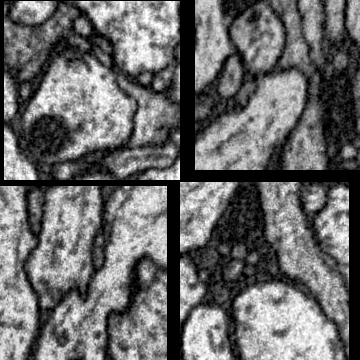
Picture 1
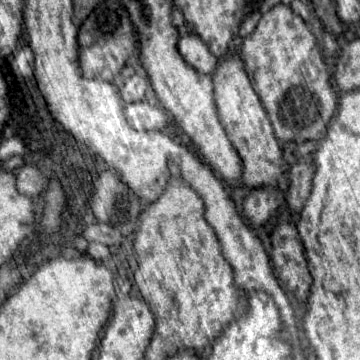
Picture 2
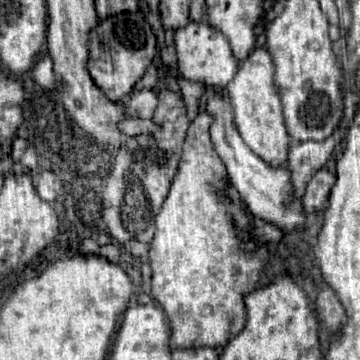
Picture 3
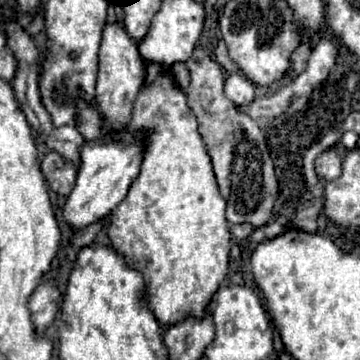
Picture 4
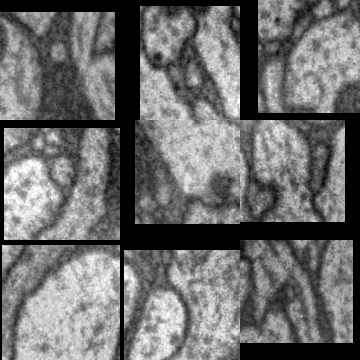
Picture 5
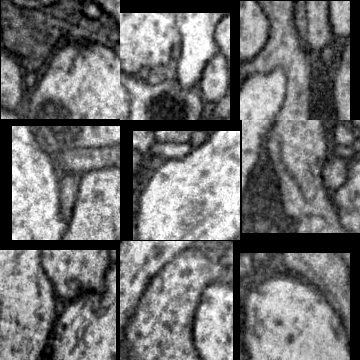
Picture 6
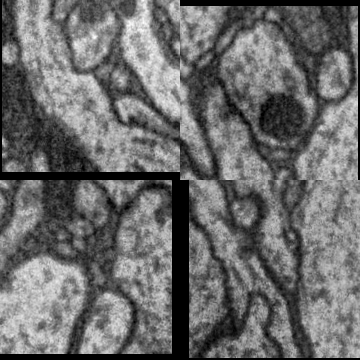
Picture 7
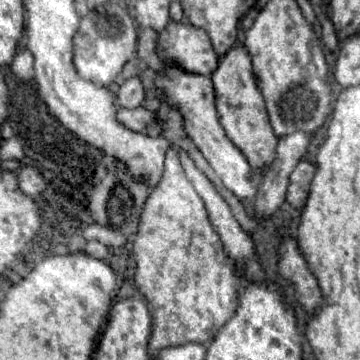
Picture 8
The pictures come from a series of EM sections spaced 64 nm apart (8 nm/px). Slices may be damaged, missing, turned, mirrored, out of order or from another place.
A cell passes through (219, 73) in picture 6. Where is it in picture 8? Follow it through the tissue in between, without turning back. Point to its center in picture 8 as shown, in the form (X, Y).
(131, 94)

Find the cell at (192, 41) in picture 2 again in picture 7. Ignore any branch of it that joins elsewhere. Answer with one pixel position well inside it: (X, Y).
(179, 48)

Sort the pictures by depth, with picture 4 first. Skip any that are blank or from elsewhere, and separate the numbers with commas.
4, 3, 8, 2, 7, 5, 1, 6

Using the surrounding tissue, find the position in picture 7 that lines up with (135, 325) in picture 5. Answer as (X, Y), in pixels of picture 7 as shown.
(85, 323)

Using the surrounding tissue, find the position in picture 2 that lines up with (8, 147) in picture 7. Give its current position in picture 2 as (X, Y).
(23, 154)

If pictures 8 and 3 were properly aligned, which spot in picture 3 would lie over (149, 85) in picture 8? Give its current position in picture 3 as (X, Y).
(167, 92)

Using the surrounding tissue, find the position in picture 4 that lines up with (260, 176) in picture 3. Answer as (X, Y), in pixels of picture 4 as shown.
(118, 160)

